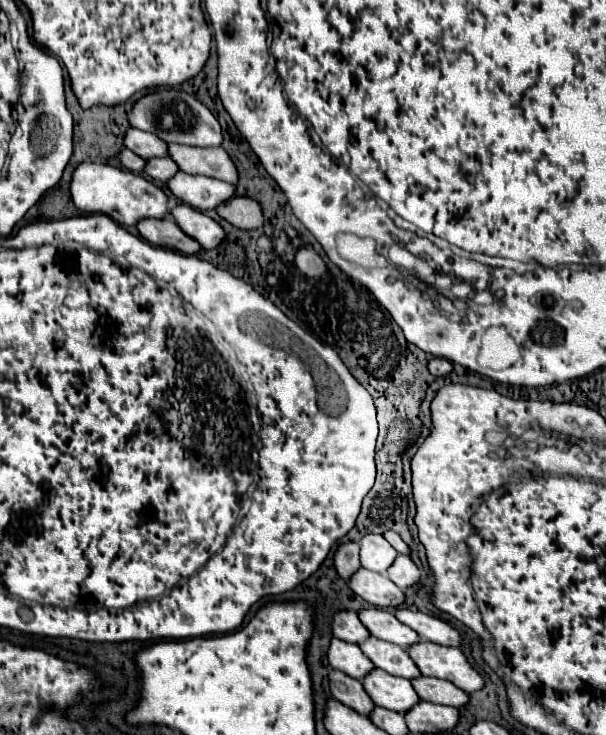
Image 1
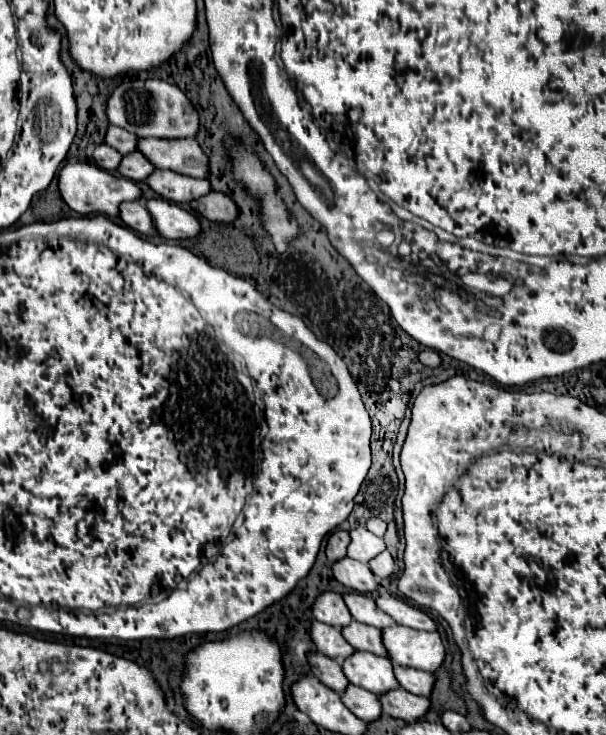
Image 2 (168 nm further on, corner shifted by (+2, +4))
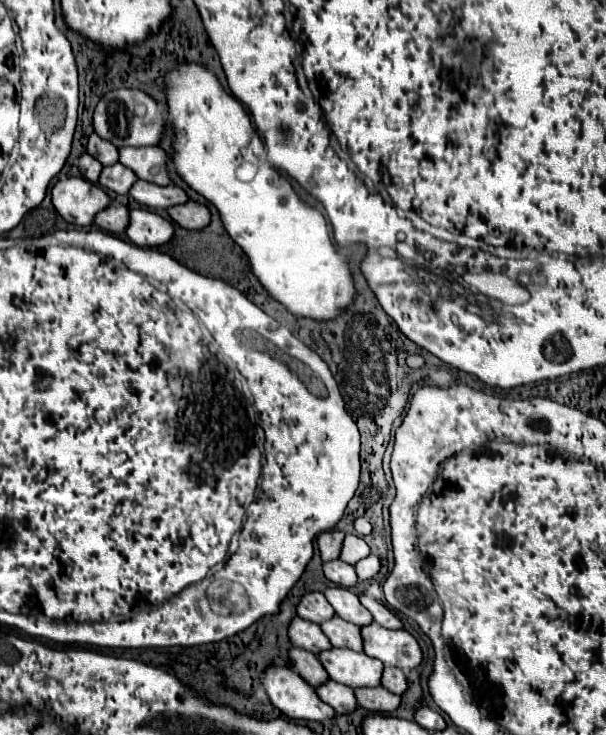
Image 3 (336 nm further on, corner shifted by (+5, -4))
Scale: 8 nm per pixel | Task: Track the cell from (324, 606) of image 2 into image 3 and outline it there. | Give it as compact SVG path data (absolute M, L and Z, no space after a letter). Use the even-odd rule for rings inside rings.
M306 593L300 603L296 605L296 613L302 619L308 619L312 623L322 623L330 617L334 617L334 609L332 605L326 601L324 593Z

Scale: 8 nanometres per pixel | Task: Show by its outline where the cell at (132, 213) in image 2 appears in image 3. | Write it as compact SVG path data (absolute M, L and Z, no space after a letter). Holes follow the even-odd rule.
M110 203L106 209L98 211L98 215L94 217L94 225L106 233L120 237L124 235L124 229L128 225L128 209L120 203Z

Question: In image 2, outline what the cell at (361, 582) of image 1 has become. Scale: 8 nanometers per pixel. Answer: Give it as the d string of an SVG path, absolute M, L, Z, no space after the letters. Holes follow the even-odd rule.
M339 559L333 563L333 575L339 583L357 593L375 593L379 589L379 581L375 579L369 565L355 559Z

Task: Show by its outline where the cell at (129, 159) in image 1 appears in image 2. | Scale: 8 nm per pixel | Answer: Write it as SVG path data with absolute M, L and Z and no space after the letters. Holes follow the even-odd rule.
M105 143L93 151L93 157L95 157L95 163L105 171L115 171L123 159L111 145L105 145Z

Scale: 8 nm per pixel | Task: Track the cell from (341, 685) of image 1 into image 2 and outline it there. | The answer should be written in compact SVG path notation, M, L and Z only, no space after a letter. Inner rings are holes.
M311 653L309 655L309 665L311 665L313 675L323 685L327 685L329 689L333 689L337 693L345 693L345 689L349 687L349 679L345 677L339 661L329 659L329 657L321 655L321 653Z

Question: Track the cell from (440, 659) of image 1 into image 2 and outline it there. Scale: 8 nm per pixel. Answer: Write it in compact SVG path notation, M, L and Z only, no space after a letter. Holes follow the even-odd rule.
M393 625L383 629L383 643L395 663L429 673L437 673L447 657L437 631L427 633Z

